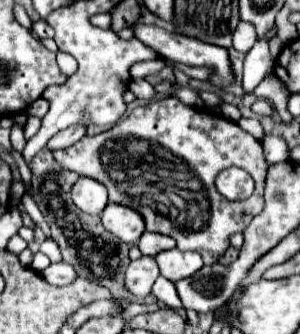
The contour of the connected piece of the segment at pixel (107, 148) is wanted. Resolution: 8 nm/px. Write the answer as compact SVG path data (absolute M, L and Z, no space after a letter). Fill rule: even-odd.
M174 97L158 99L148 105L136 107L124 121L118 121L110 131L104 131L94 137L84 137L68 149L54 151L54 159L64 169L102 183L108 189L110 203L132 207L144 217L148 231L170 235L172 239L176 239L178 249L200 253L206 265L214 263L218 255L222 255L222 251L230 247L230 235L244 231L250 219L264 207L264 179L268 163L260 141L256 141L250 133L242 131L234 121L218 117L210 111L206 113L204 109L188 107ZM232 165L242 167L254 179L253 194L244 201L224 199L214 185L216 175Z

